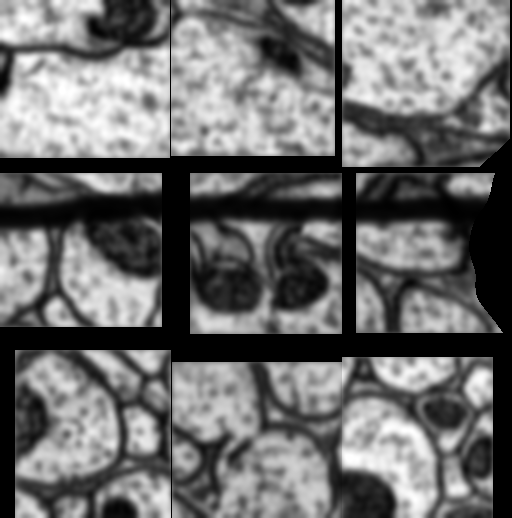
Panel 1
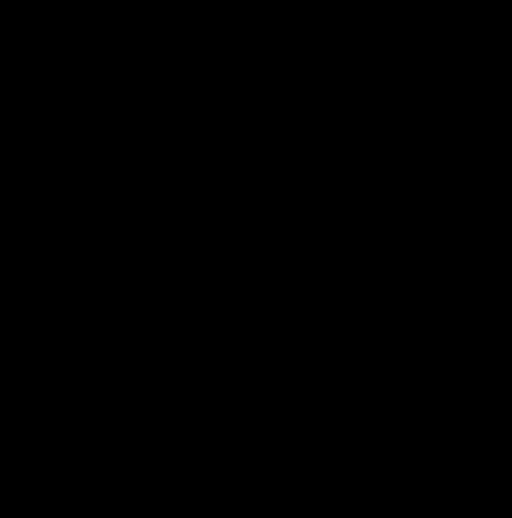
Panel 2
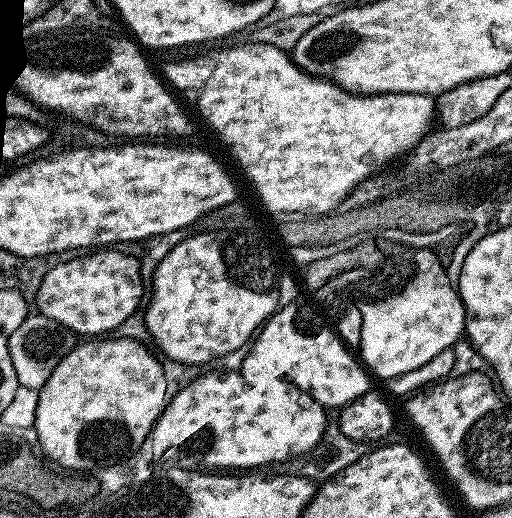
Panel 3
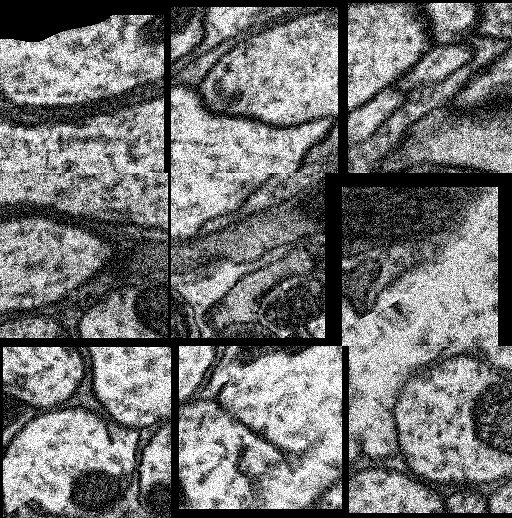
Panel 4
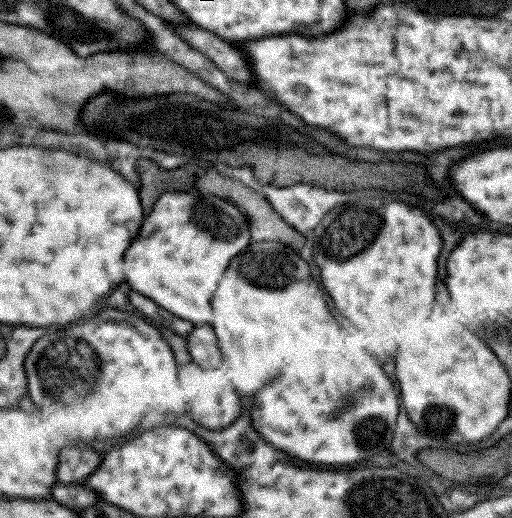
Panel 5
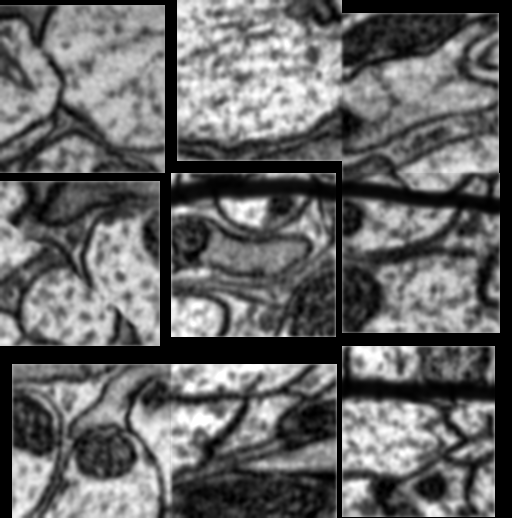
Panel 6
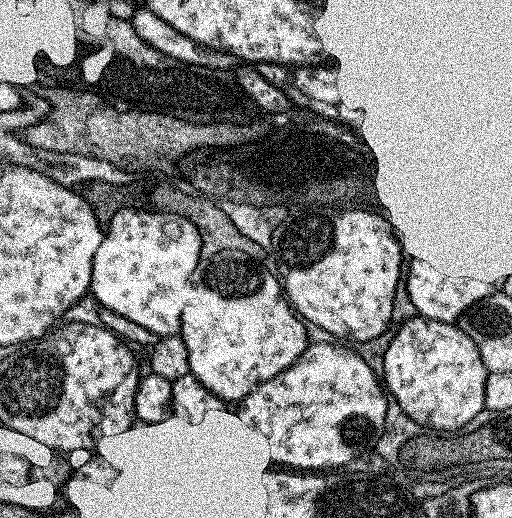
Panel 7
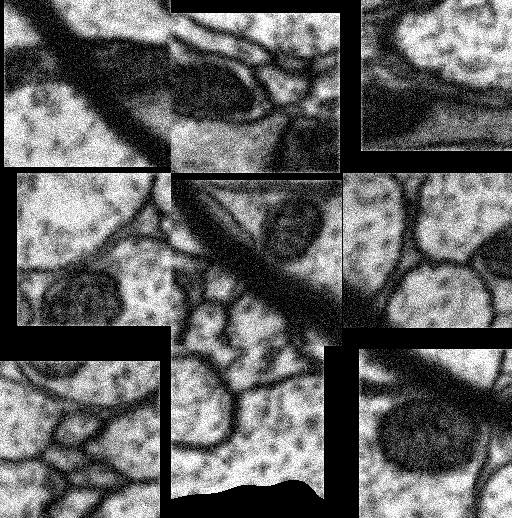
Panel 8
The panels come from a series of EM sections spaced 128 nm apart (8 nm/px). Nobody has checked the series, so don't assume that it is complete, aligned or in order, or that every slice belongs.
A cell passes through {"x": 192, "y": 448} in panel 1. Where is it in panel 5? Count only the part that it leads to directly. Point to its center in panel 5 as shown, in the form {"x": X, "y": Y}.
{"x": 211, "y": 401}

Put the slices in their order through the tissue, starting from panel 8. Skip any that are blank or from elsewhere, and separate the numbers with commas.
8, 7, 6, 5, 4, 3, 1

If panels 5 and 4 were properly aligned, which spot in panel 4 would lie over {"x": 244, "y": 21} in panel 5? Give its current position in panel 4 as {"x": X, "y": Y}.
{"x": 281, "y": 115}

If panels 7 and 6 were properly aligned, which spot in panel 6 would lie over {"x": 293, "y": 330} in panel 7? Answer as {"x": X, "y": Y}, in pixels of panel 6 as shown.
{"x": 50, "y": 517}

